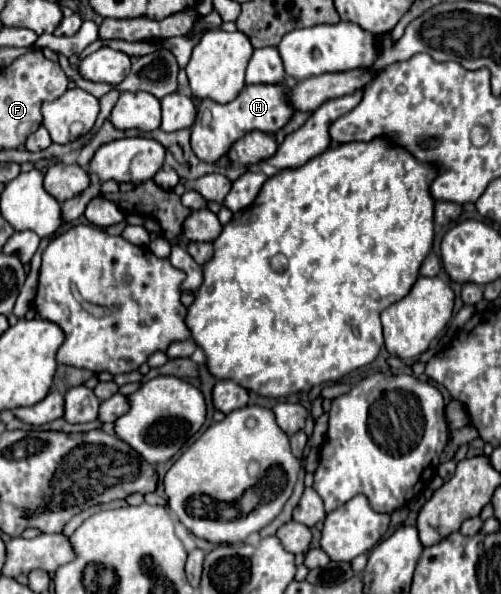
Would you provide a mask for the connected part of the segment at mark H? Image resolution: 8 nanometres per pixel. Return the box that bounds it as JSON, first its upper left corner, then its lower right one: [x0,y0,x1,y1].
[192,83,296,163]

